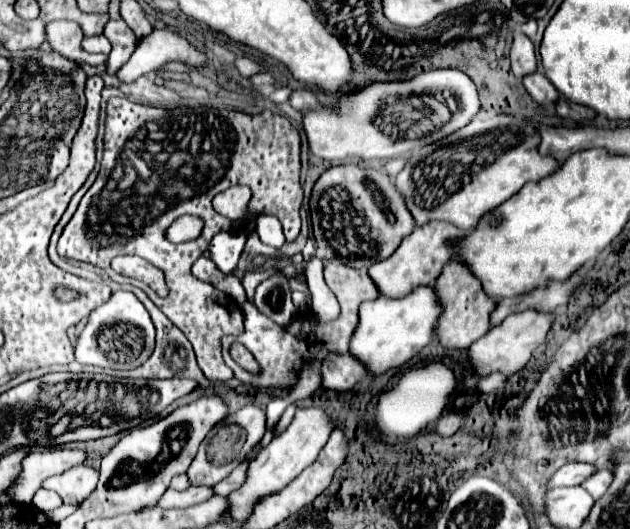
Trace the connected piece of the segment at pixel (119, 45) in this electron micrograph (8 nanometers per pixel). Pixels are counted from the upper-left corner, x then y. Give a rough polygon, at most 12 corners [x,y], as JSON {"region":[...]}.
{"region":[[109,20],[113,46],[107,68],[117,72],[133,54],[137,36],[123,20]]}

